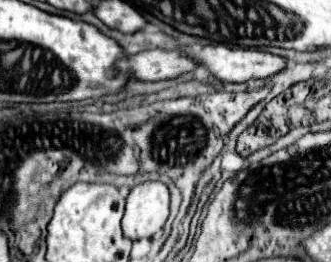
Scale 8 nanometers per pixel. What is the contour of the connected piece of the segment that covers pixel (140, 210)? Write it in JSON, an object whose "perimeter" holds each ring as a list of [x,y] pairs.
{"perimeter":[[[144,181],[136,185],[126,199],[122,231],[128,239],[152,237],[168,219],[170,191],[162,181]]]}

